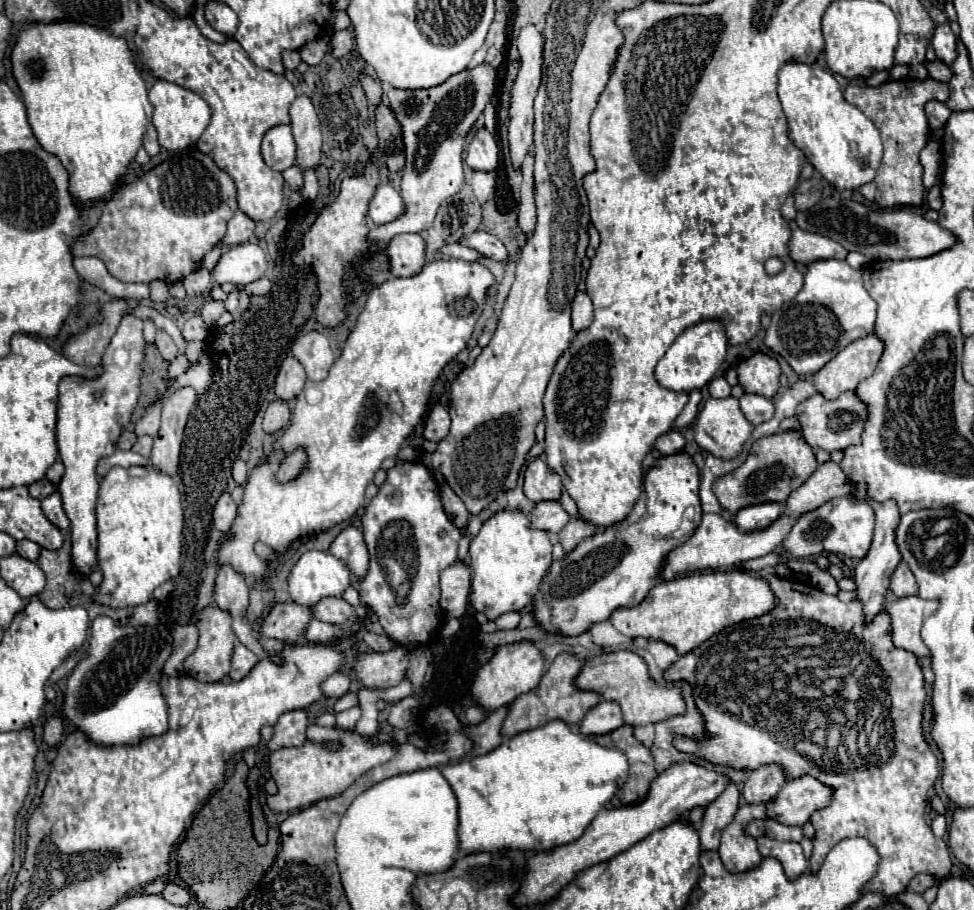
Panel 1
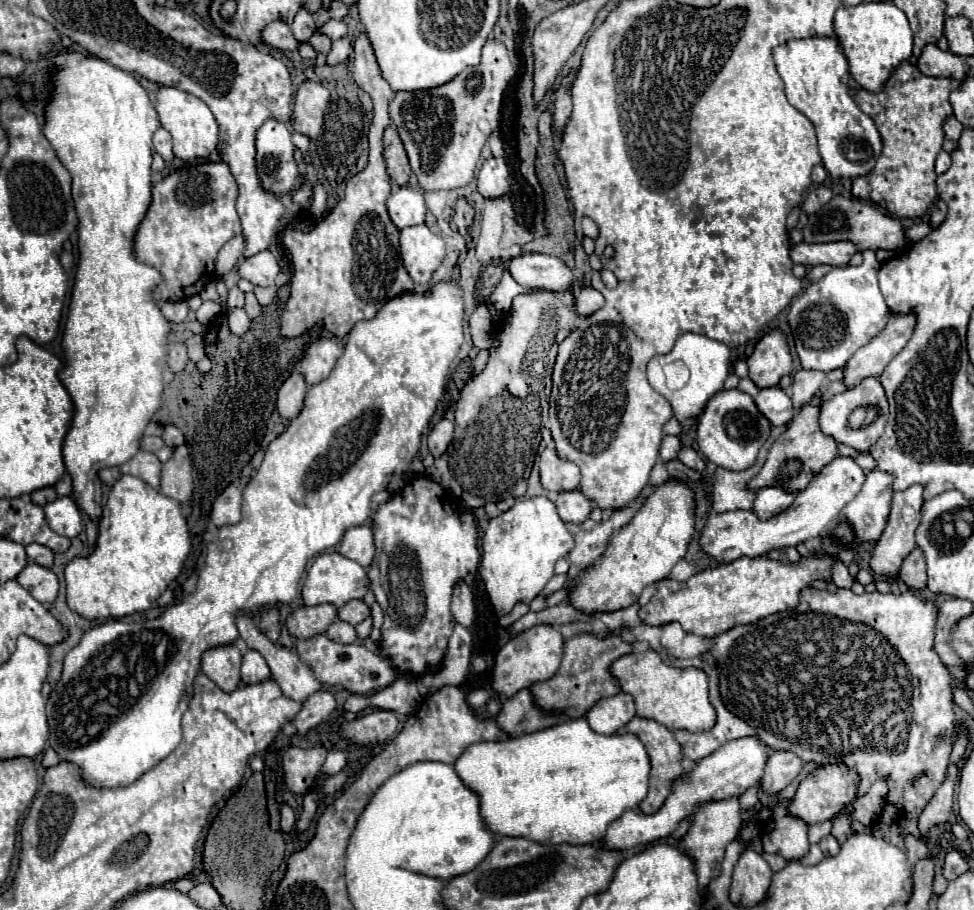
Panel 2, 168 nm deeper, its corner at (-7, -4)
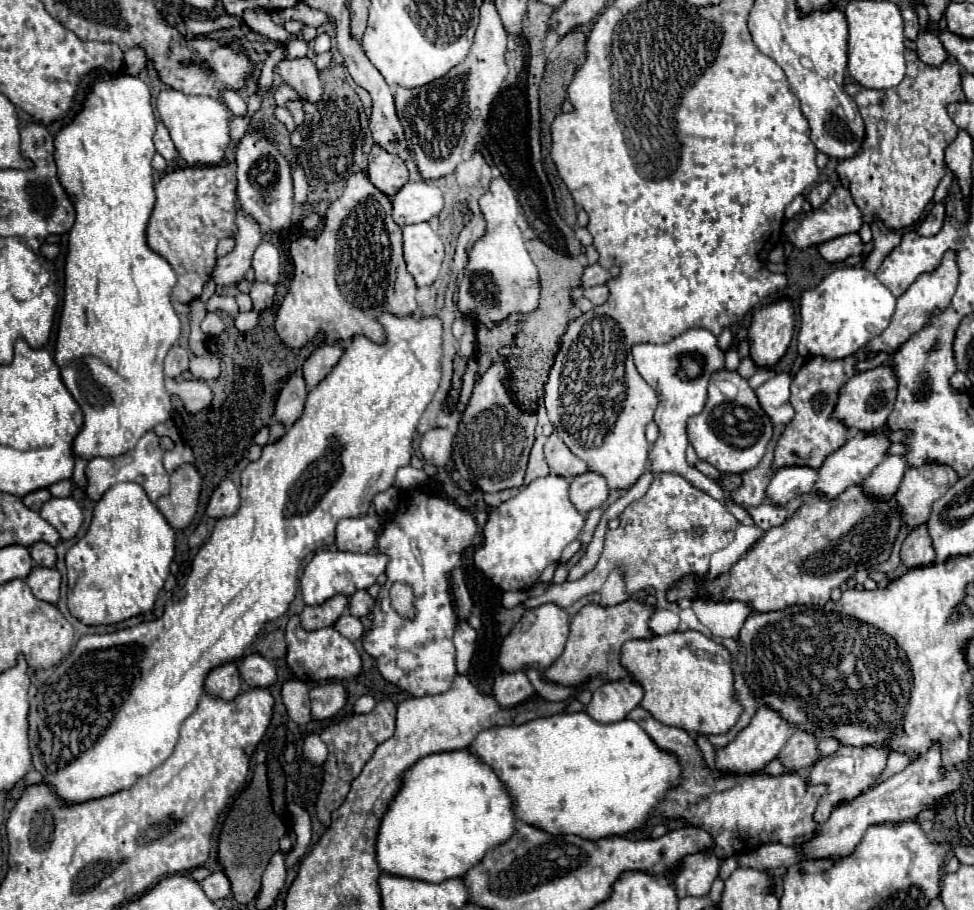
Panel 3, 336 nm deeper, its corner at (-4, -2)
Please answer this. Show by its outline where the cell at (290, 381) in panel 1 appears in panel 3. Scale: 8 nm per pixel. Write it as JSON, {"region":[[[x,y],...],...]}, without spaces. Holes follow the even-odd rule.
{"region":[[[295,374],[287,380],[287,384],[283,386],[279,398],[277,398],[277,406],[275,406],[275,418],[277,422],[281,422],[287,428],[291,428],[295,424],[295,420],[303,414],[303,406],[305,406],[305,398],[307,398],[307,388],[305,388],[305,380]]]}

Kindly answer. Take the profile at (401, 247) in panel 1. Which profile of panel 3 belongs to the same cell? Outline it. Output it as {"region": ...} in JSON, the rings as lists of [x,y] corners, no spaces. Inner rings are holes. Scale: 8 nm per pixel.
{"region":[[[427,222],[403,228],[403,254],[417,286],[435,282],[443,262],[443,242]]]}

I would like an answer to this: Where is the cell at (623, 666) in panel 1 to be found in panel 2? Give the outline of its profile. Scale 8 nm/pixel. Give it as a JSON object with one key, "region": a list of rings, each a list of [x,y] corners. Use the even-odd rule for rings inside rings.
{"region":[[[654,650],[626,654],[612,662],[612,676],[618,680],[622,692],[632,694],[636,704],[636,716],[660,722],[670,730],[702,732],[710,730],[716,722],[716,712],[708,702],[708,680],[702,670],[686,668],[678,670],[660,660]]]}

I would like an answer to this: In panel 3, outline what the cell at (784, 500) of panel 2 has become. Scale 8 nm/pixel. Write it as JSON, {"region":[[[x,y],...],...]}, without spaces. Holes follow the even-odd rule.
{"region":[[[809,466],[779,468],[767,486],[767,496],[773,500],[773,504],[789,506],[791,500],[813,490],[817,482],[817,474],[819,472]]]}

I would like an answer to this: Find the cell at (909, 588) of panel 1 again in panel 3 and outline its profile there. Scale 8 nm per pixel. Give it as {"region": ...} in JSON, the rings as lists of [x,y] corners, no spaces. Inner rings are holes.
{"region":[[[921,524],[909,532],[901,546],[901,562],[907,568],[913,568],[917,564],[931,564],[935,560],[935,550],[931,544],[931,536],[927,530],[927,524]]]}

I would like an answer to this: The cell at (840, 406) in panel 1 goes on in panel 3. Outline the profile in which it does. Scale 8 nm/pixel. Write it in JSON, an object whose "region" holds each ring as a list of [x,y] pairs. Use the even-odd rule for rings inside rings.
{"region":[[[877,366],[871,370],[859,372],[841,388],[841,396],[839,396],[837,408],[833,410],[833,416],[837,416],[837,420],[845,422],[845,426],[851,430],[871,432],[873,428],[885,426],[885,422],[893,410],[895,396],[897,396],[897,376],[895,376],[893,366]]]}

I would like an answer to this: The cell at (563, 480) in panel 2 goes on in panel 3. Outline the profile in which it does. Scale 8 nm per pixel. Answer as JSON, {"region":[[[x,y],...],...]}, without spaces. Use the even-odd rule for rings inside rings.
{"region":[[[557,432],[549,436],[545,444],[545,456],[551,472],[557,472],[559,476],[577,476],[581,472],[587,472],[587,464],[565,446]]]}

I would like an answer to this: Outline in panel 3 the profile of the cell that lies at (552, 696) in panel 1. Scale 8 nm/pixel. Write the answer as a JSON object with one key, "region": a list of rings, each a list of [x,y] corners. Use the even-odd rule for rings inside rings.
{"region":[[[629,598],[617,606],[599,606],[587,604],[583,606],[571,620],[571,634],[567,638],[563,654],[545,670],[545,678],[563,686],[579,686],[591,678],[603,676],[607,680],[621,680],[629,672],[619,662],[619,650],[623,642],[633,638],[651,638],[649,618],[653,616],[655,606],[647,600]]]}

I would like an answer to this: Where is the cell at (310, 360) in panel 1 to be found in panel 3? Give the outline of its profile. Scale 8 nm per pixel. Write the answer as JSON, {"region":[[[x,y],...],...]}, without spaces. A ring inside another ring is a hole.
{"region":[[[321,346],[317,348],[303,364],[303,378],[307,382],[307,388],[315,388],[339,362],[343,356],[343,348],[339,346]]]}

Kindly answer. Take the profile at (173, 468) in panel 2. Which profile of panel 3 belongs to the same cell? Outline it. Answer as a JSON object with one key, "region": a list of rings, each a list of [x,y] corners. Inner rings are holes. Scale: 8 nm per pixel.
{"region":[[[181,466],[171,474],[171,492],[157,500],[159,512],[171,528],[187,528],[197,512],[201,476],[193,466]]]}

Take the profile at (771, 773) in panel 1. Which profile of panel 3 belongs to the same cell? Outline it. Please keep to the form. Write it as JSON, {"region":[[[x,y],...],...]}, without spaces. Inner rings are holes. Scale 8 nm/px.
{"region":[[[797,730],[785,744],[779,754],[779,760],[785,764],[789,772],[797,772],[801,768],[813,766],[819,760],[821,752],[817,748],[817,738],[811,732]]]}

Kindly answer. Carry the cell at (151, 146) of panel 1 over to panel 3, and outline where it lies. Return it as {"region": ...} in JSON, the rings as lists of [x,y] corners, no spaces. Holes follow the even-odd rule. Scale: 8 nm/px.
{"region":[[[159,120],[157,122],[157,132],[155,132],[155,148],[157,148],[157,152],[167,160],[167,162],[171,162],[171,160],[175,160],[177,158],[177,148],[175,148],[175,144],[173,144],[173,140],[171,140],[171,136],[169,136],[169,130],[167,130],[167,126]]]}

